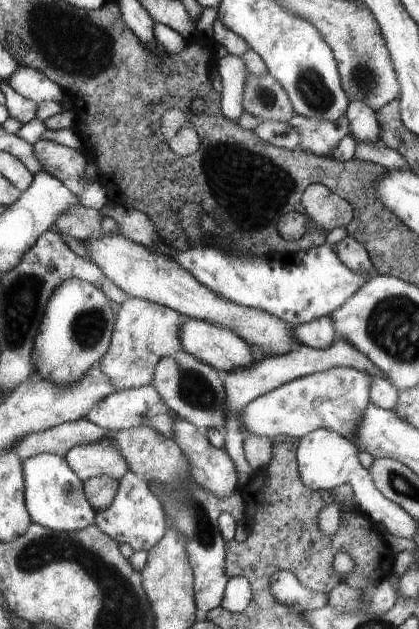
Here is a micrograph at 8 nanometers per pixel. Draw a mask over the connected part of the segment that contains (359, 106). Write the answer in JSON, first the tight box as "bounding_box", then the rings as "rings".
{"bounding_box":[345,100,380,142],"rings":[[[355,100],[348,105],[345,115],[351,123],[351,133],[362,142],[379,142],[380,124],[376,111],[365,102]]]}

